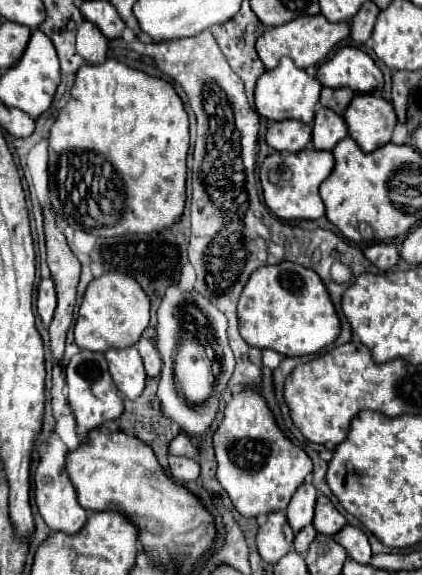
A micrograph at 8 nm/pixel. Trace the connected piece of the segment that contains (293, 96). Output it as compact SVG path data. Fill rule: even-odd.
M284 56L280 64L274 70L266 70L266 74L260 76L254 90L254 104L256 112L262 114L268 120L284 120L284 118L296 118L300 122L312 122L316 114L316 104L320 100L322 84L318 78L308 76L304 70L300 70L292 58Z

